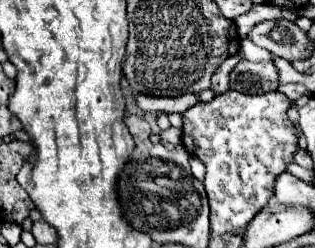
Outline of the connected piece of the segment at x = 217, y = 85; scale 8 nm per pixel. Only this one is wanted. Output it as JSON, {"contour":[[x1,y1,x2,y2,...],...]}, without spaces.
{"contour":[[232,55,232,57,228,57,228,59,216,69,216,73,214,73,214,77,212,77,212,91,214,91,216,95,228,91,228,73,234,69,234,65,236,65,238,61,242,61,242,55]]}

